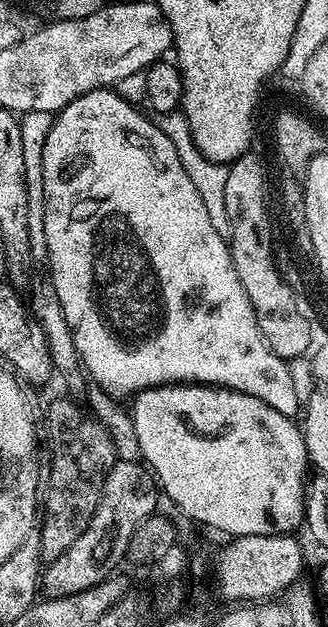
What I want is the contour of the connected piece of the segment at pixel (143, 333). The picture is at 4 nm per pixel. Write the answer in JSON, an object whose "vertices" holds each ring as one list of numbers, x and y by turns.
{"vertices":[[96,88,92,92,82,94,74,98,60,112,55,113,50,134,46,134,46,146,42,150,42,182,44,183,44,217,46,218,46,246,48,247,48,258,46,267,52,271,52,281,50,287,56,292,58,302,61,303,62,312,65,314,66,322,73,334,74,346,77,347,77,354,80,361,90,377,91,383,97,384,106,392,106,394,115,398,131,398,137,392,147,388,156,388,159,384,186,384,195,382,197,384,210,384,221,388,230,388,234,392,245,392,270,406,274,410,281,412,283,416,291,417,296,408,296,380,292,377,289,361,283,360,280,356,275,356,268,348,268,343,264,341,264,336,260,332,260,327,256,321,254,310,250,306,250,298,246,298,246,290,242,290,242,282,238,282,238,270,234,270,232,255,228,249,228,242,214,230,210,222,210,214,206,214,206,205,202,203,202,198,198,194,198,189,194,187,194,182,186,178,186,170,182,170,182,162,178,162,178,153,175,152,174,146,170,143,170,138,162,134,162,130,156,125,155,119,146,117,140,113,141,109,137,105,131,104,126,98,122,98,112,88]]}

